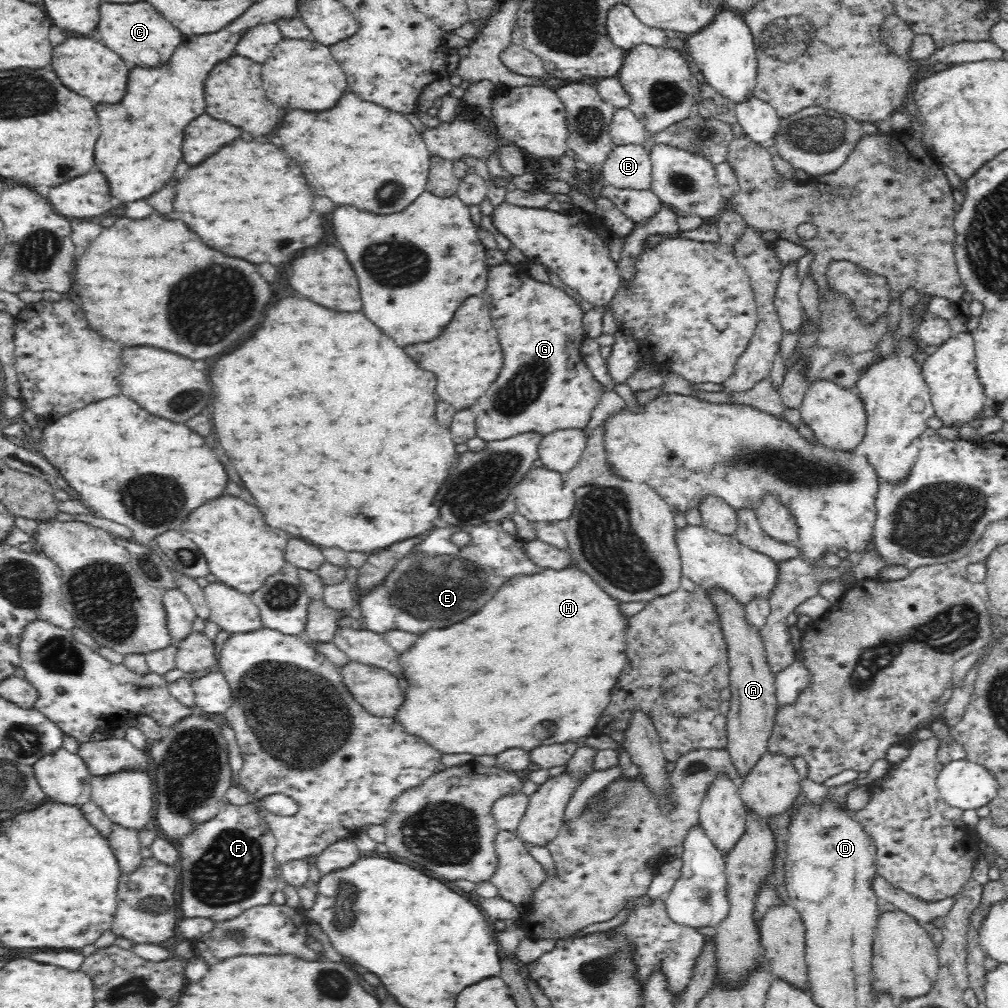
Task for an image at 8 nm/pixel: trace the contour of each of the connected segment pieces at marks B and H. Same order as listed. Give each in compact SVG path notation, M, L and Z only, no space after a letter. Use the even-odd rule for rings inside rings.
M644 144L615 145L600 170L603 184L616 188L649 190L651 160Z
M574 562L568 563L561 569L543 568L537 573L511 576L497 590L494 598L488 600L476 614L472 614L472 616L464 618L462 622L452 624L448 628L442 628L442 630L432 628L430 632L424 632L420 638L416 639L414 646L408 652L399 654L400 666L404 668L404 670L400 670L400 674L406 674L406 680L410 680L410 686L406 692L406 704L402 706L402 712L398 710L398 714L396 714L398 721L404 725L406 731L416 733L422 739L426 739L426 742L441 753L470 753L474 756L498 754L504 748L524 748L525 751L529 751L547 744L575 742L576 738L594 734L595 724L610 704L616 680L627 666L631 652L628 644L628 631L626 631L629 616L622 613L619 600L604 591L586 571Z

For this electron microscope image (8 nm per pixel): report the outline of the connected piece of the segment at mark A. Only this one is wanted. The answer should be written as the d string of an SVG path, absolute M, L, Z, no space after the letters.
M718 585L708 587L704 591L717 616L730 666L731 697L728 700L729 711L726 714L726 747L730 751L734 765L744 778L756 761L766 754L767 738L770 736L775 714L779 710L775 694L775 674L768 664L760 628L752 626L746 619L745 604L738 600L734 593Z

